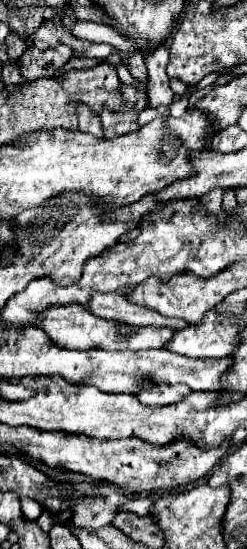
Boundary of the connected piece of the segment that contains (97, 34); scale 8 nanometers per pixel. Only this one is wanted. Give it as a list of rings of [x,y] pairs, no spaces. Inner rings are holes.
[[[77,22],[73,24],[71,28],[71,34],[75,38],[81,38],[81,40],[89,40],[89,42],[105,42],[105,44],[111,44],[123,52],[133,52],[133,44],[121,36],[115,28],[107,26],[107,24],[97,24],[97,22]]]

